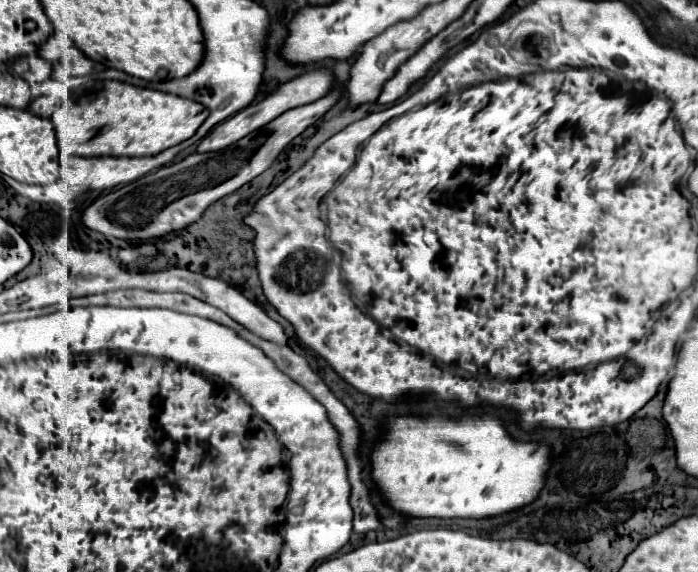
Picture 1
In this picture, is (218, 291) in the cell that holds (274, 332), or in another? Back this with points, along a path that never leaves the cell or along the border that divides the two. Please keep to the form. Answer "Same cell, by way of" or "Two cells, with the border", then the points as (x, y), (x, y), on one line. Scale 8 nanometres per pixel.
Same cell, by way of (248, 311)

